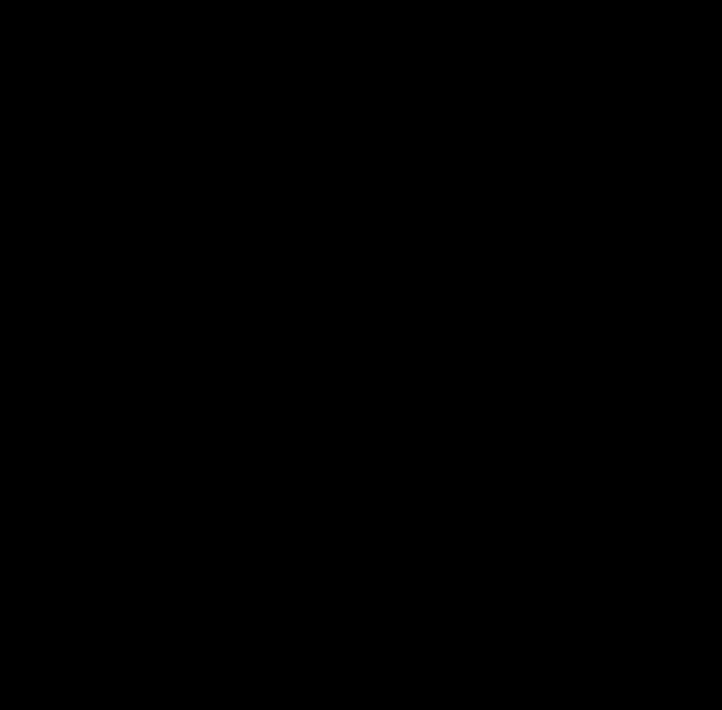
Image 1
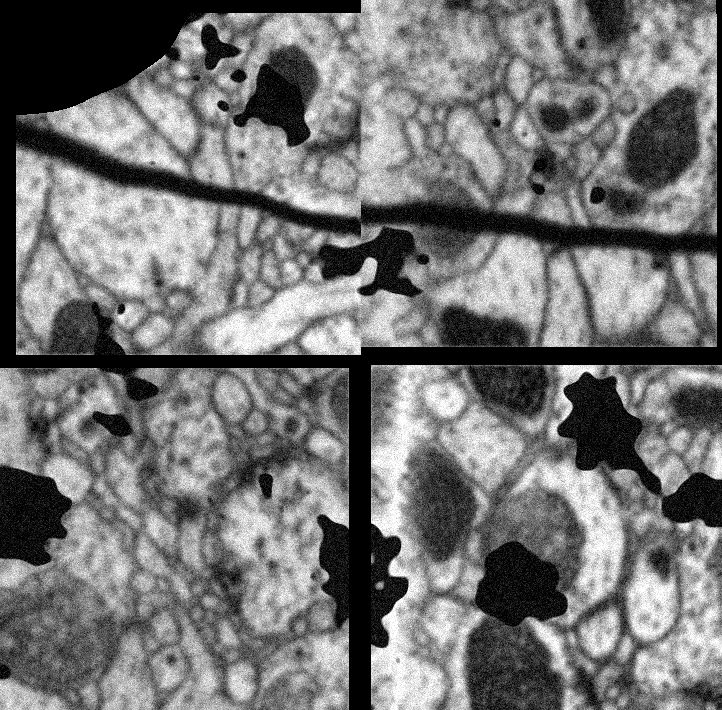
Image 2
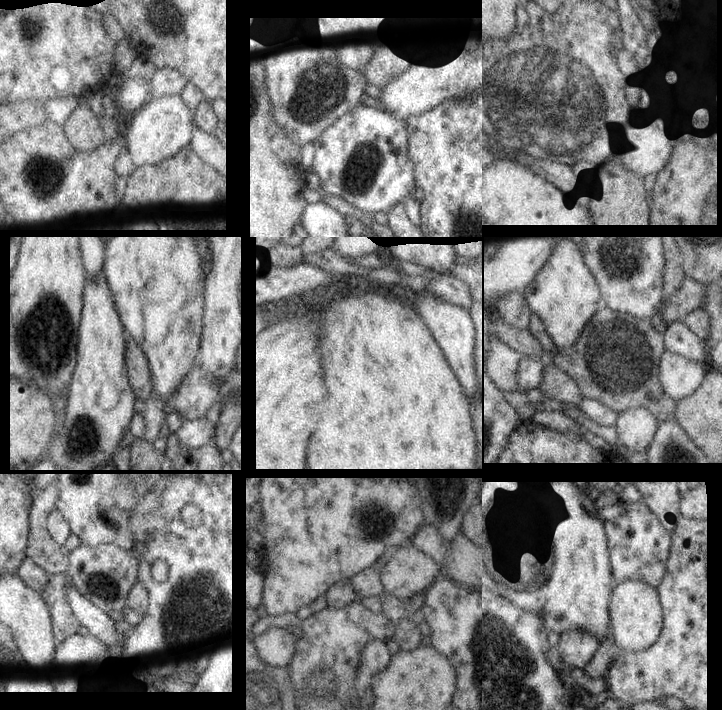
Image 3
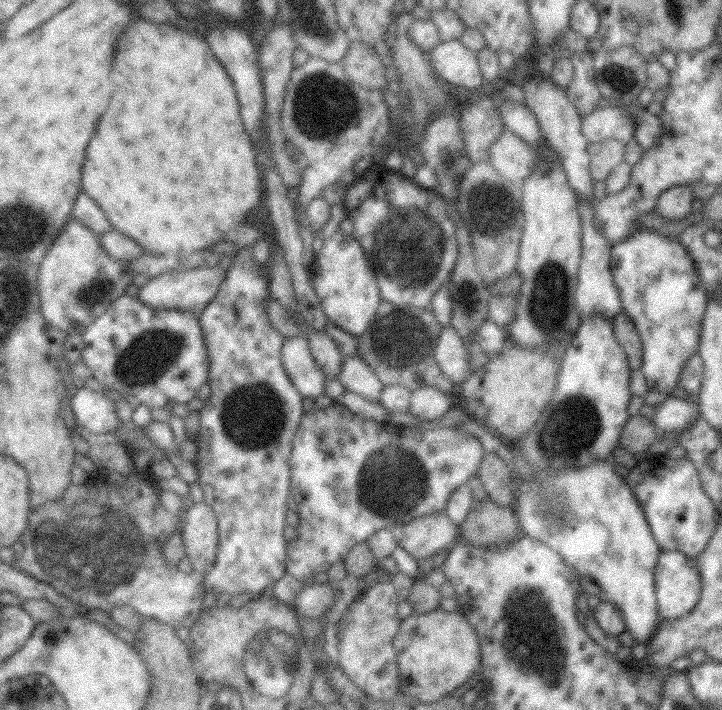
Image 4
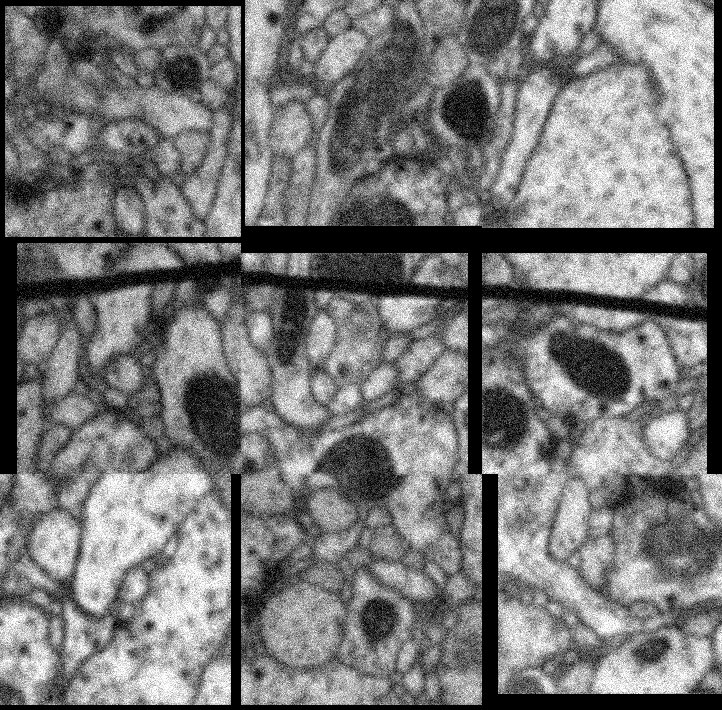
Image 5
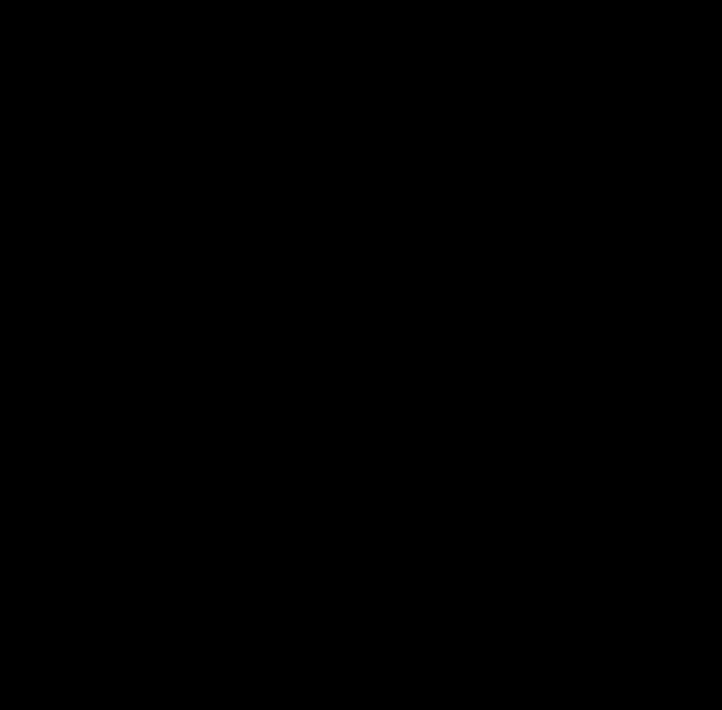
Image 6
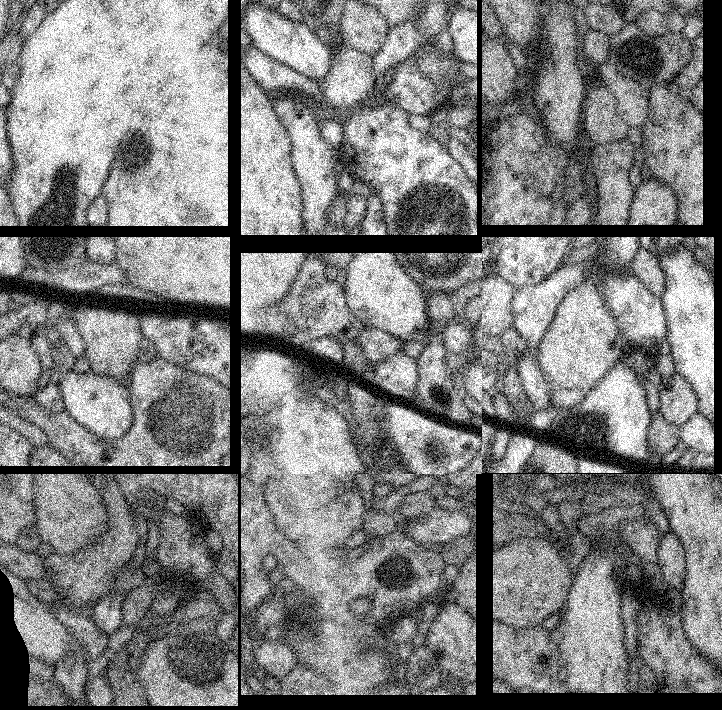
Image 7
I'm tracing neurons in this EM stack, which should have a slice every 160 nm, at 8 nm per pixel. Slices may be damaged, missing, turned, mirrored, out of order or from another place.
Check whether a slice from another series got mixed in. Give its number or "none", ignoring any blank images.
none

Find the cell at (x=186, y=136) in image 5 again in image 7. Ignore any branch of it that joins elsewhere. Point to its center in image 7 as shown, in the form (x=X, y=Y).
(x=601, y=123)

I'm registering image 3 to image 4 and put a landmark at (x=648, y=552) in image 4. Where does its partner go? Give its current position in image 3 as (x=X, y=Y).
(x=608, y=592)

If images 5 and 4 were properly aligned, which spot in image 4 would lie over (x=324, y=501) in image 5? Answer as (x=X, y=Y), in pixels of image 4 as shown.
(x=428, y=526)

